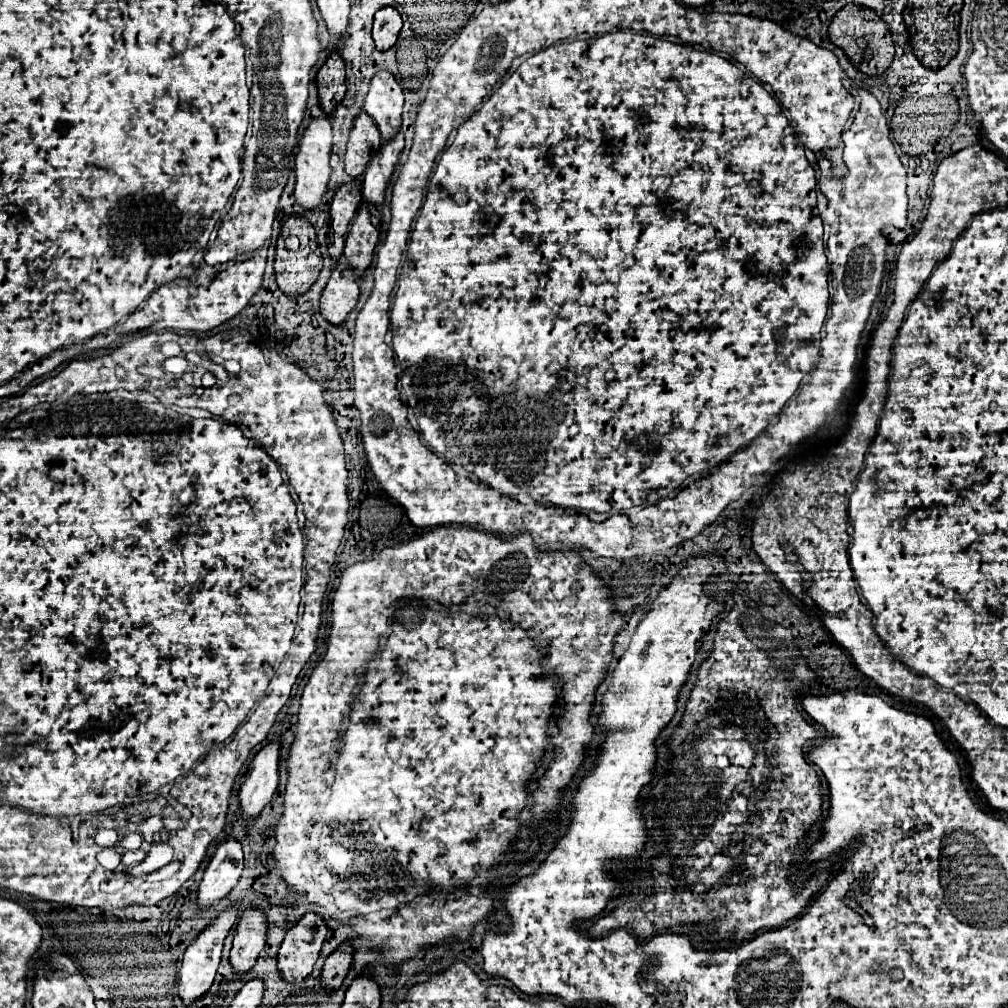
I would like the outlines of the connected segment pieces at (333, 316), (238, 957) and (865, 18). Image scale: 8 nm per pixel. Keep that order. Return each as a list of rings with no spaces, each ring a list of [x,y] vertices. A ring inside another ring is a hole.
[[[339,260],[331,272],[331,278],[321,294],[321,314],[331,324],[343,324],[347,314],[359,300],[359,286],[355,272],[345,260]]]
[[[251,906],[241,912],[229,956],[235,974],[245,974],[253,968],[255,960],[259,958],[259,952],[267,944],[267,932],[269,932],[269,922],[261,908]]]
[[[847,4],[833,16],[833,20],[829,24],[829,40],[851,58],[851,62],[857,70],[861,70],[863,74],[869,74],[869,76],[883,74],[885,68],[889,68],[893,54],[895,54],[891,32],[887,28],[887,24],[881,20],[881,16],[875,10],[857,6],[857,4]],[[861,36],[867,40],[865,48],[857,46],[857,38],[861,38]]]

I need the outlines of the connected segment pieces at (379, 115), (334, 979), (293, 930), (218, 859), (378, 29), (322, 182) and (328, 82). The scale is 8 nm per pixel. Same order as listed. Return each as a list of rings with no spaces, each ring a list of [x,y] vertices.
[[[381,70],[371,78],[371,88],[365,96],[365,112],[377,122],[381,138],[389,140],[401,126],[403,90],[393,74]]]
[[[351,940],[343,942],[327,960],[325,960],[325,966],[323,966],[323,972],[321,972],[321,978],[323,978],[323,986],[327,990],[337,990],[343,982],[343,978],[347,976],[349,972],[349,966],[353,962],[353,956],[355,956],[355,950],[351,946]]]
[[[303,914],[285,934],[279,948],[277,966],[287,982],[301,982],[307,978],[319,958],[321,946],[327,936],[327,922],[315,914]]]
[[[229,836],[223,844],[219,844],[217,852],[213,854],[211,862],[205,868],[203,880],[199,884],[199,898],[197,898],[199,906],[207,908],[215,900],[227,896],[241,878],[241,870],[243,870],[241,842]]]
[[[393,6],[379,8],[373,20],[373,40],[379,50],[389,50],[399,36],[401,30],[401,16]]]
[[[313,118],[309,126],[305,128],[301,140],[299,140],[299,150],[295,154],[295,198],[305,210],[313,210],[321,206],[323,196],[327,192],[327,182],[331,174],[329,166],[329,154],[333,146],[333,134],[331,134],[331,124],[327,118]]]
[[[337,48],[331,50],[329,58],[317,72],[317,88],[319,88],[319,102],[325,112],[333,112],[335,106],[345,96],[345,68],[343,58]]]

